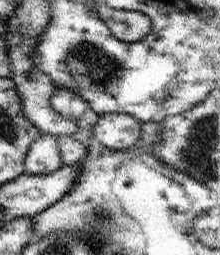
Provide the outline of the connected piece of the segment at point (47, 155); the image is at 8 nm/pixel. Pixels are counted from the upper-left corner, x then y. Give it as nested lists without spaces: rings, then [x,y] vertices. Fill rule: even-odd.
[[[42,132],[29,148],[24,161],[24,171],[31,172],[32,175],[48,175],[61,167],[61,148],[57,144],[58,136],[53,136],[47,132]]]

